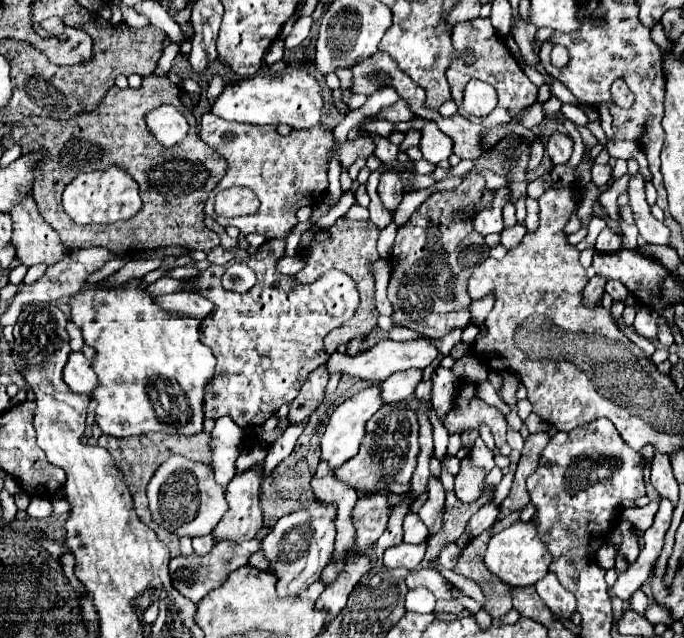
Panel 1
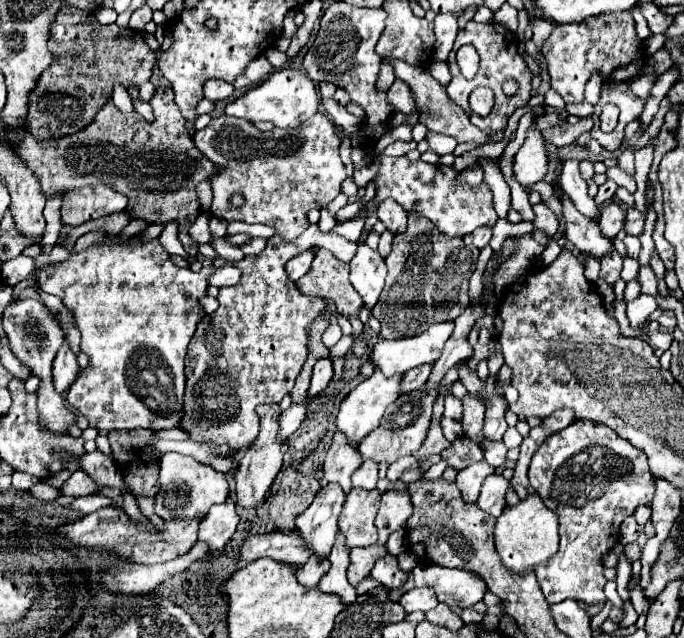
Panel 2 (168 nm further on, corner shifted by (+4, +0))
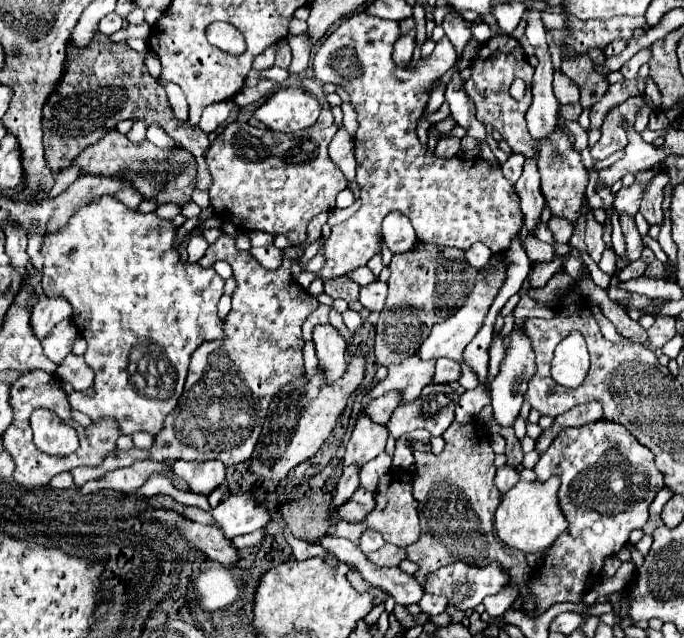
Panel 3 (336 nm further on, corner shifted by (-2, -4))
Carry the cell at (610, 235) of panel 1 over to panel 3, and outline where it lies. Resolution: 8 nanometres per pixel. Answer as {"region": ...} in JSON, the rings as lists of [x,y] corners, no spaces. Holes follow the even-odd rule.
{"region":[[[634,181],[630,187],[622,187],[614,199],[614,207],[618,209],[618,213],[630,213],[636,215],[638,207],[640,207],[640,199],[646,191],[648,183],[638,183]]]}

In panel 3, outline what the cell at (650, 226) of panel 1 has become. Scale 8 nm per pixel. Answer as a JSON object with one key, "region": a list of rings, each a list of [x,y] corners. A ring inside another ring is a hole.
{"region":[[[620,215],[619,222],[620,227],[622,227],[622,233],[626,237],[626,255],[628,255],[630,261],[636,261],[642,255],[644,243],[642,243],[642,239],[638,235],[636,225],[634,225],[634,217],[632,215]]]}

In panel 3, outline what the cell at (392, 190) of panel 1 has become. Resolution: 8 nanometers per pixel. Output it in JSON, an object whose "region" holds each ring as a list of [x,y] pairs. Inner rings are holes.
{"region":[[[388,213],[382,221],[382,235],[384,243],[392,253],[406,253],[412,251],[418,243],[414,227],[410,225],[410,219],[400,213]]]}

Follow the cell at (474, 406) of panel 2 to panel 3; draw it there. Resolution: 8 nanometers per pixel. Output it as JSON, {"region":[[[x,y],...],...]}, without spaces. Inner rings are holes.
{"region":[[[496,333],[494,343],[490,347],[490,377],[488,377],[488,381],[492,381],[496,377],[496,373],[500,369],[500,361],[504,359],[504,351],[506,349],[504,349],[504,343],[502,343],[502,335]]]}

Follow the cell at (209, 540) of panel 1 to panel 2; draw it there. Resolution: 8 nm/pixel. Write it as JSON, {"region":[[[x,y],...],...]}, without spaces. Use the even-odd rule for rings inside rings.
{"region":[[[232,501],[214,505],[206,515],[206,519],[202,521],[202,527],[198,527],[198,541],[204,541],[210,551],[222,553],[226,543],[234,535],[236,525],[238,525],[238,513]]]}

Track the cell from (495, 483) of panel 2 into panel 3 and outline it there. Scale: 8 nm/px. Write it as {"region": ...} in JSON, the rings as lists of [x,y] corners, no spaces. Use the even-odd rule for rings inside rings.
{"region":[[[504,465],[496,473],[496,487],[500,489],[500,493],[506,493],[510,487],[514,487],[518,483],[518,479],[520,479],[520,471],[516,467]]]}

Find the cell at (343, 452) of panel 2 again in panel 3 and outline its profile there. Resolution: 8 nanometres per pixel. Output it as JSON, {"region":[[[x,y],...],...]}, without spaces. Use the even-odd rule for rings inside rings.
{"region":[[[360,415],[346,447],[344,465],[350,465],[350,463],[366,465],[368,461],[372,461],[376,455],[384,451],[386,437],[388,437],[388,431],[382,425],[376,425],[368,417]]]}

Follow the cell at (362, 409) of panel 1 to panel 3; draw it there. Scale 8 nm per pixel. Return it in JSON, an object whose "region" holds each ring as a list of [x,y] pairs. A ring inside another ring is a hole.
{"region":[[[412,355],[408,359],[404,359],[400,365],[390,365],[388,367],[388,377],[384,381],[380,381],[364,399],[362,399],[362,407],[366,407],[370,403],[370,399],[376,399],[380,395],[384,395],[386,391],[398,389],[402,393],[402,401],[410,403],[414,401],[420,391],[432,383],[432,375],[434,375],[434,367],[436,361],[424,361],[420,359],[420,355]]]}

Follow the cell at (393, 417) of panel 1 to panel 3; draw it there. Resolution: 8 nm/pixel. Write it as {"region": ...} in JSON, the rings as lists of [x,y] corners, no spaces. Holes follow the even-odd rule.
{"region":[[[432,383],[424,387],[420,399],[402,403],[392,413],[386,429],[394,439],[420,427],[428,427],[432,435],[442,435],[454,421],[454,407],[458,405],[458,401],[460,397],[450,385]]]}

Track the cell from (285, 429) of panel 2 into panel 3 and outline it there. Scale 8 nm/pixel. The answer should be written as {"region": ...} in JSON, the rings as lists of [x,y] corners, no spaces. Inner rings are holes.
{"region":[[[330,323],[316,325],[314,327],[314,343],[318,353],[318,363],[324,369],[326,381],[336,381],[336,377],[342,377],[346,371],[346,359],[348,359],[348,345],[342,337],[342,333],[332,327]]]}

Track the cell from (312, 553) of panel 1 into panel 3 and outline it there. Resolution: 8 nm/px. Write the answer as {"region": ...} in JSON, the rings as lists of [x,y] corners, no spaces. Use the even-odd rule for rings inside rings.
{"region":[[[356,463],[348,465],[338,481],[338,487],[336,487],[336,495],[334,495],[334,501],[332,501],[332,509],[338,509],[342,503],[346,503],[352,493],[358,489],[360,481],[356,479],[360,475],[360,467],[356,467]]]}

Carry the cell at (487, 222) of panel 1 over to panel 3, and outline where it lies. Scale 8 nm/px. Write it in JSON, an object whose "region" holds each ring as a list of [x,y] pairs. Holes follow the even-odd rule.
{"region":[[[474,243],[468,251],[466,251],[466,263],[472,267],[472,269],[482,269],[488,259],[492,257],[490,249],[484,245],[484,243]]]}

